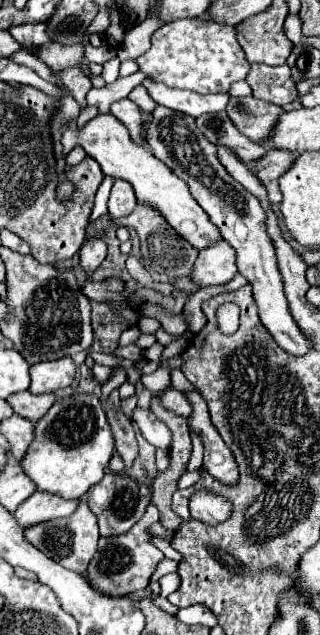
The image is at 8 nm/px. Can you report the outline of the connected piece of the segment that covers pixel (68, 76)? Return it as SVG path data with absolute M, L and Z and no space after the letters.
M65 68L65 70L61 70L61 72L59 72L59 78L61 78L61 82L65 82L65 88L67 88L69 94L77 100L77 104L79 104L81 108L85 108L85 106L87 106L85 96L87 96L87 92L91 90L91 80L89 80L87 76L83 76L83 72L79 72L79 70L75 70L75 68Z

